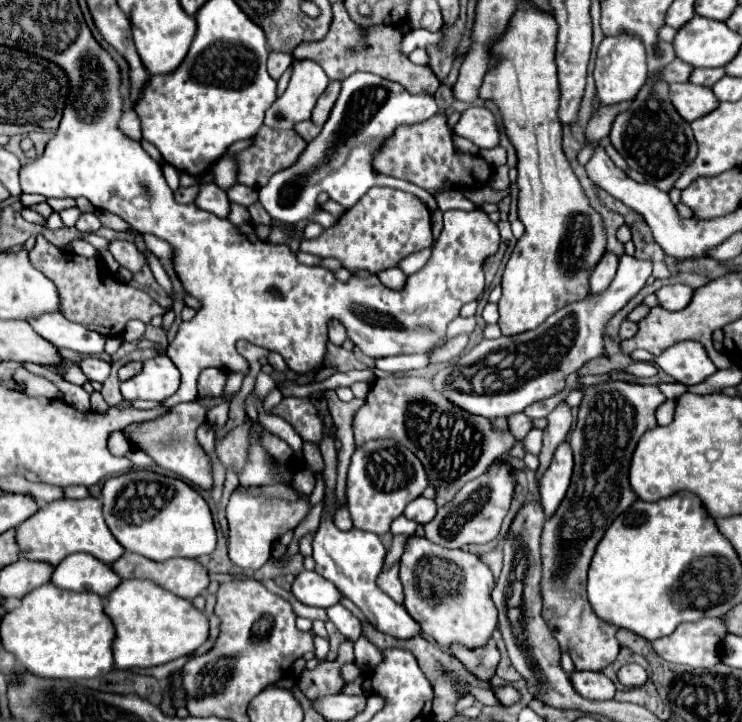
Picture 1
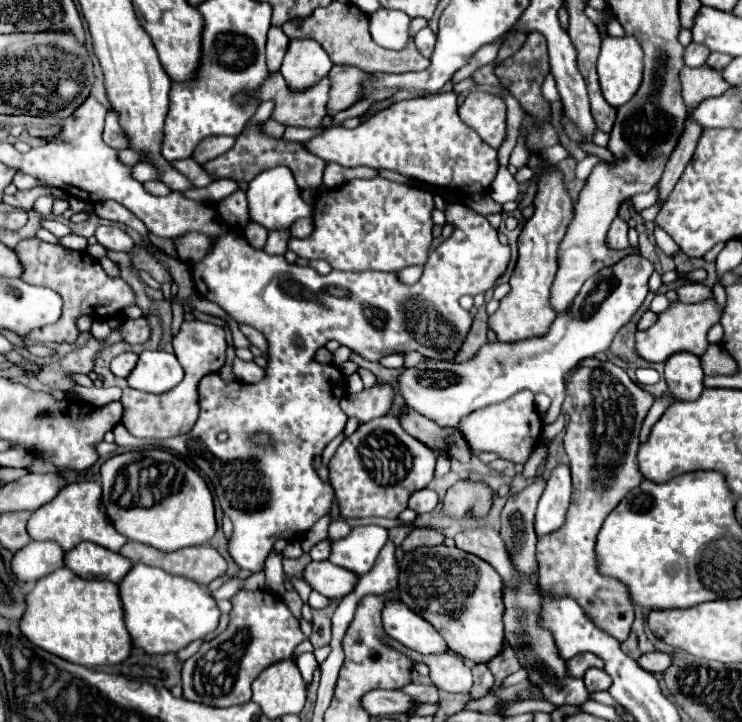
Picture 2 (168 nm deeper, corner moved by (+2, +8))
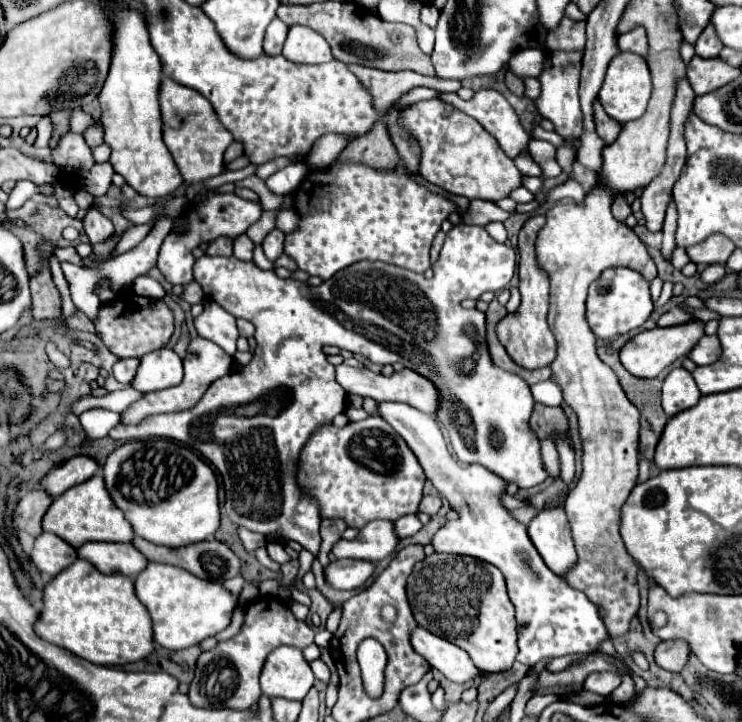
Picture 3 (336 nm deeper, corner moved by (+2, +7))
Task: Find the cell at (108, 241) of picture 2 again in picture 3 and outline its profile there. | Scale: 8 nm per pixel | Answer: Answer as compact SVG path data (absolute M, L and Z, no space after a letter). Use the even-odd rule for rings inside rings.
M90 207L86 211L86 217L82 219L82 223L84 223L84 231L86 231L92 245L106 241L114 233L114 227L112 227L110 219L104 217L96 207Z

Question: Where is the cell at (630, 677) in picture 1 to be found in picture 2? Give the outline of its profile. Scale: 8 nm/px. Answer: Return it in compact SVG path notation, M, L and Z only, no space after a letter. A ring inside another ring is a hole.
M650 652L650 654L644 654L638 658L638 664L646 670L646 672L664 672L668 666L670 666L670 656L668 654L662 654L662 652Z

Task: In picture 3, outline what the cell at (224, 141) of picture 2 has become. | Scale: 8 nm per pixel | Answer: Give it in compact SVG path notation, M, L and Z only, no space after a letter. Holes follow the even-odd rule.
M162 73L160 91L158 91L160 111L162 111L162 139L174 157L174 163L186 183L190 183L190 193L196 195L202 191L202 179L220 175L224 169L224 151L232 143L232 135L218 121L210 101L198 95L194 89L184 87Z

